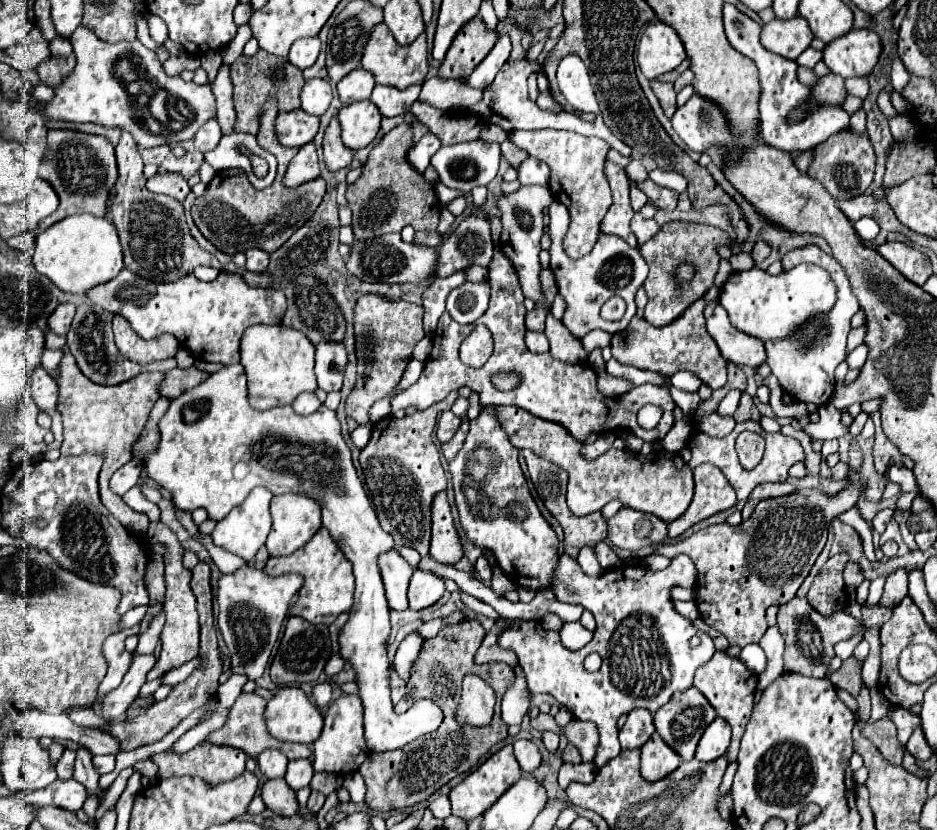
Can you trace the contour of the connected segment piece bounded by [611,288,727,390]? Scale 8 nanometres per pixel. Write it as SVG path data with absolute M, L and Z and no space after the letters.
M711 288L707 292L707 296L703 296L703 300L693 302L691 308L687 308L687 312L683 312L683 316L679 316L677 320L673 320L671 324L661 326L661 328L657 328L653 324L647 324L645 318L635 316L623 332L613 334L613 338L611 338L613 358L617 358L621 364L627 364L627 366L655 370L661 376L671 376L679 370L689 370L697 378L701 378L703 384L711 386L713 390L725 386L725 382L727 382L727 368L725 368L727 362L721 356L715 340L707 334L705 318L703 318L703 308L707 306L707 302L717 300L717 296L719 296L719 290Z

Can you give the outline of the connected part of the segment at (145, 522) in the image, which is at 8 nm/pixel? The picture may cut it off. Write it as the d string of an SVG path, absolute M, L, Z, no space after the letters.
M65 354L59 362L59 376L55 378L59 386L59 398L57 398L57 410L63 416L63 428L65 428L65 440L61 446L61 456L77 456L85 452L101 452L105 454L103 474L99 474L99 493L103 506L133 534L133 536L145 536L149 528L149 518L141 512L131 510L121 496L111 492L109 478L115 470L119 470L123 464L131 460L131 448L135 440L139 438L149 412L153 404L159 398L159 382L163 380L163 372L145 372L135 376L133 380L127 380L119 386L99 386L93 384L79 372L75 358L71 354Z

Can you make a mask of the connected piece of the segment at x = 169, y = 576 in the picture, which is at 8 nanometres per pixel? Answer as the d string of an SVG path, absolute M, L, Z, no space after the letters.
M167 564L165 566L165 580L167 580L167 594L165 594L165 614L167 622L161 632L161 642L163 650L159 654L159 660L155 668L148 674L154 674L151 678L159 678L161 674L183 666L185 662L193 660L199 652L199 616L197 616L197 606L195 606L195 596L191 592L189 580L191 580L191 570L187 570L183 564Z

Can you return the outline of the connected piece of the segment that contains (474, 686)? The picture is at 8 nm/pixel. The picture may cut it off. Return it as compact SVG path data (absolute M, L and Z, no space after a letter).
M468 674L462 682L459 702L459 722L473 726L487 726L494 714L496 696L494 690L479 676Z

